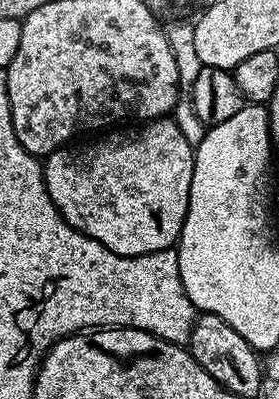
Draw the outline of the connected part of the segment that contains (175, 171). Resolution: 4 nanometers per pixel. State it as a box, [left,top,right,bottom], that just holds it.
[42,117,195,256]

